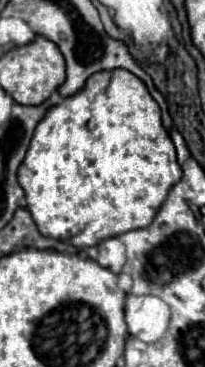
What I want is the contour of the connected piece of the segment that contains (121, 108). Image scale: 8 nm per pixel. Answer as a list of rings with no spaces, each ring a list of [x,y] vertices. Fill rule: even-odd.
[[[121,68],[93,74],[81,92],[53,106],[37,124],[27,156],[17,172],[25,190],[27,210],[39,232],[77,248],[99,246],[107,238],[149,226],[171,186],[181,180],[181,174],[175,146],[161,124],[157,102],[137,76]]]

